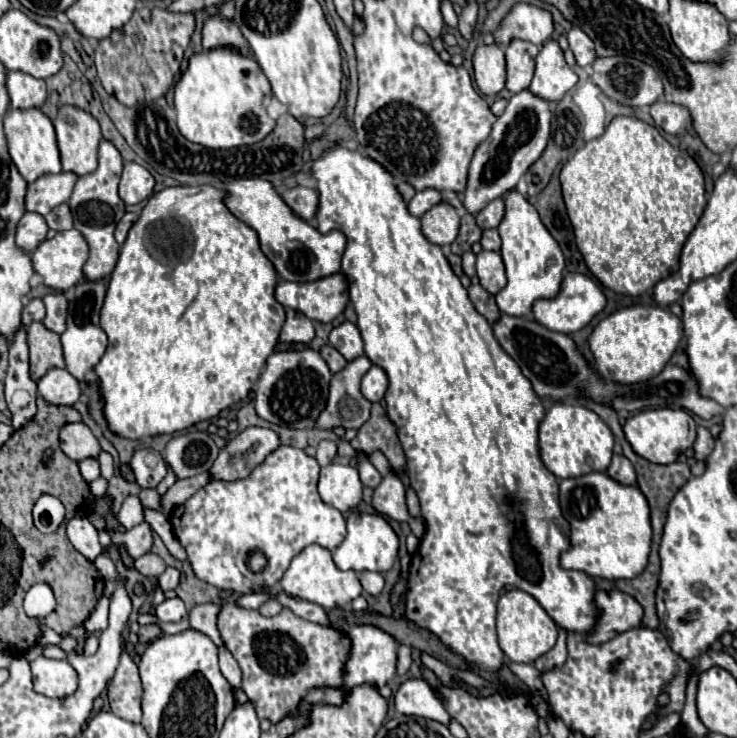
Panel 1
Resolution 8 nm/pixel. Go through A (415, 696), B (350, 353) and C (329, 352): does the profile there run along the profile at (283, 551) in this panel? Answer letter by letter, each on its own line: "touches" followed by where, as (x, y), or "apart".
A: apart
B: apart
C: apart

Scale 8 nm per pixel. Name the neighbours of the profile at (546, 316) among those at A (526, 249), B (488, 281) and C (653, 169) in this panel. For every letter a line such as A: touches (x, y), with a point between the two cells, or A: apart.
A: touches (549, 298)
B: apart
C: touches (598, 283)

